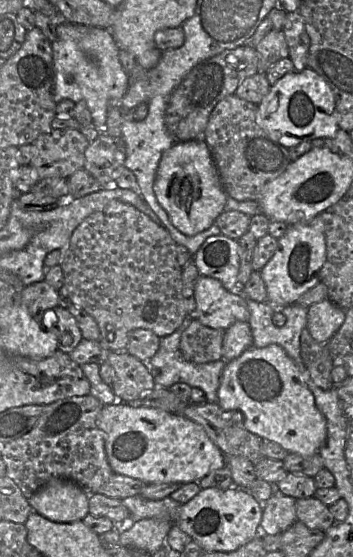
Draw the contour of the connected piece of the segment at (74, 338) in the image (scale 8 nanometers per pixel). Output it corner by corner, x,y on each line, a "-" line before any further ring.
59,305
53,312
57,315
57,321
44,323
44,329
55,333
59,340
58,350
70,354
82,341
83,336
76,319
69,310

